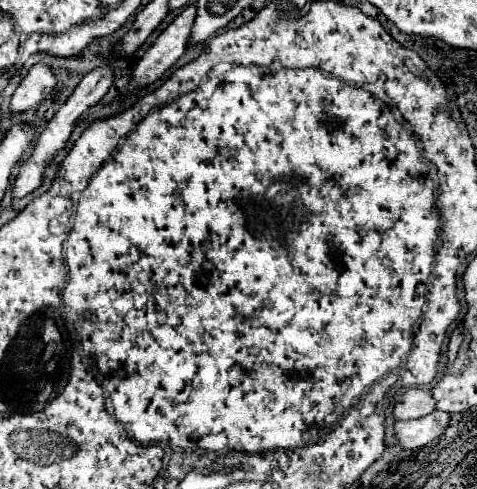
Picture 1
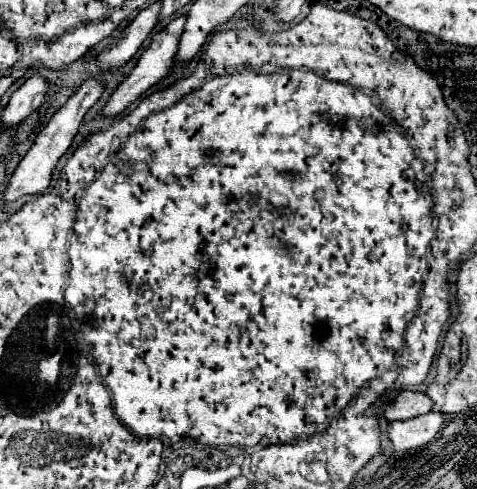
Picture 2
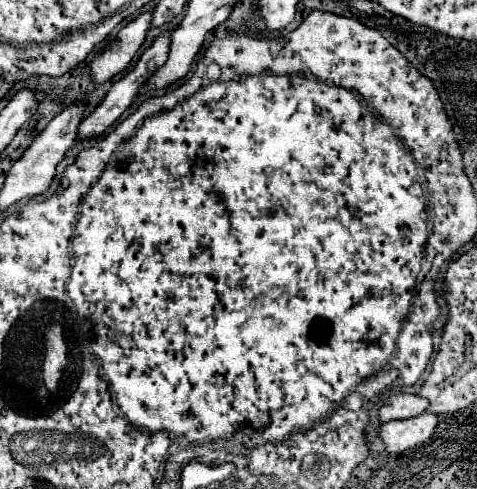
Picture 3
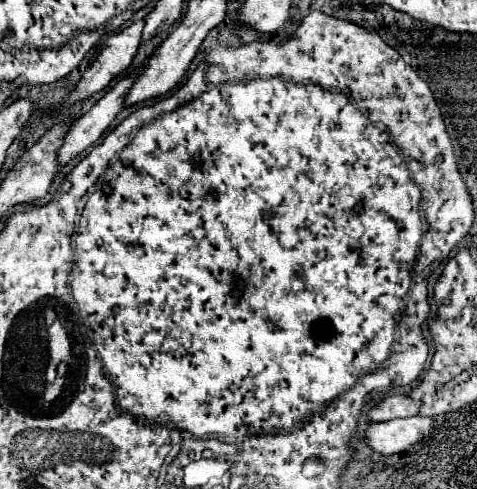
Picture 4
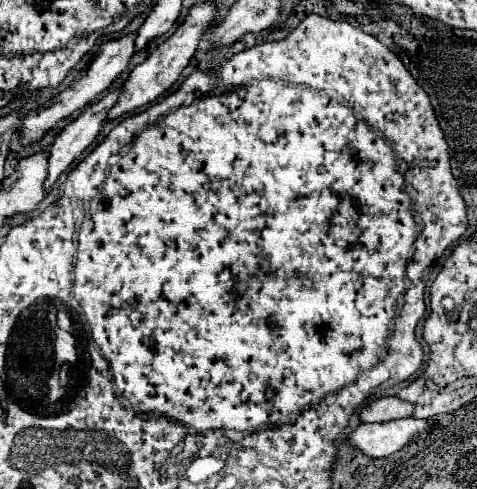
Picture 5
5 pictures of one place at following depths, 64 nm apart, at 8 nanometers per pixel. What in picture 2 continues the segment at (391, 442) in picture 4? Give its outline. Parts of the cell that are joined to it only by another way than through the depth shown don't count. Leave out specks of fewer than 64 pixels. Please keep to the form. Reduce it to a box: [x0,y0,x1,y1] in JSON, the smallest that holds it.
[388,412,444,452]

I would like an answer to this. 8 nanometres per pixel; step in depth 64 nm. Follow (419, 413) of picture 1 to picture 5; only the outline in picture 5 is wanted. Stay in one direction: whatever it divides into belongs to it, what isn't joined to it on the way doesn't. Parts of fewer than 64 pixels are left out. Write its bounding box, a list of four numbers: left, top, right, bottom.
[360,396,414,422]

